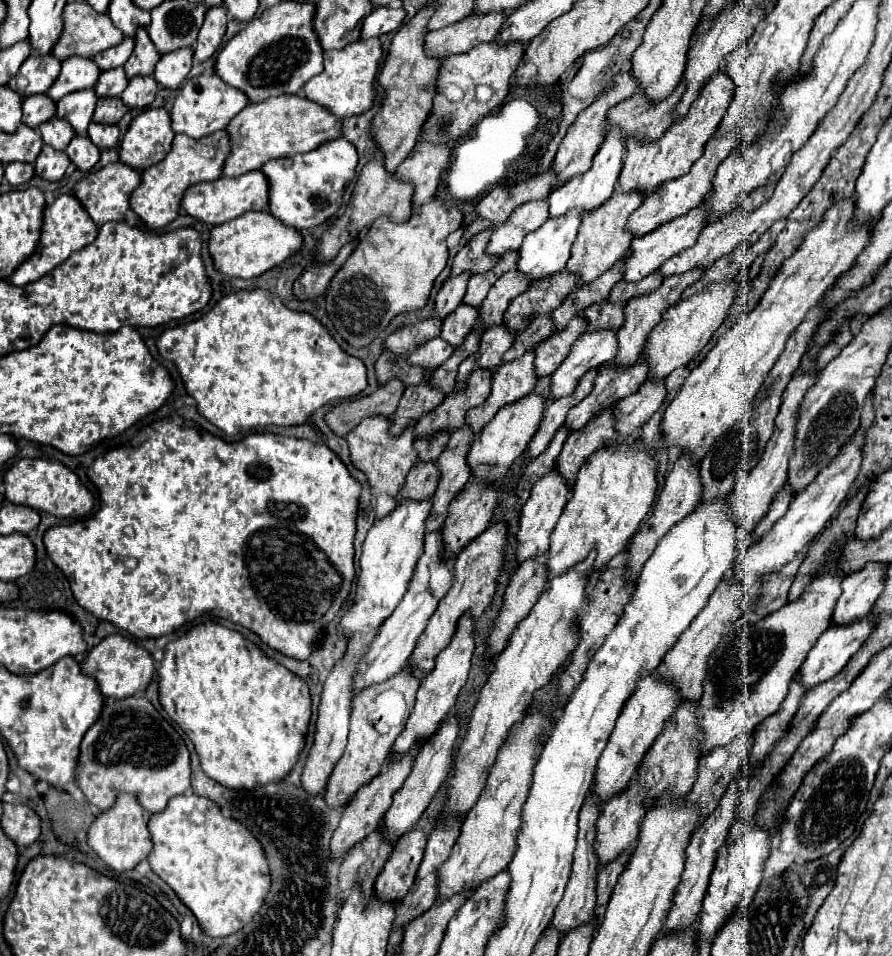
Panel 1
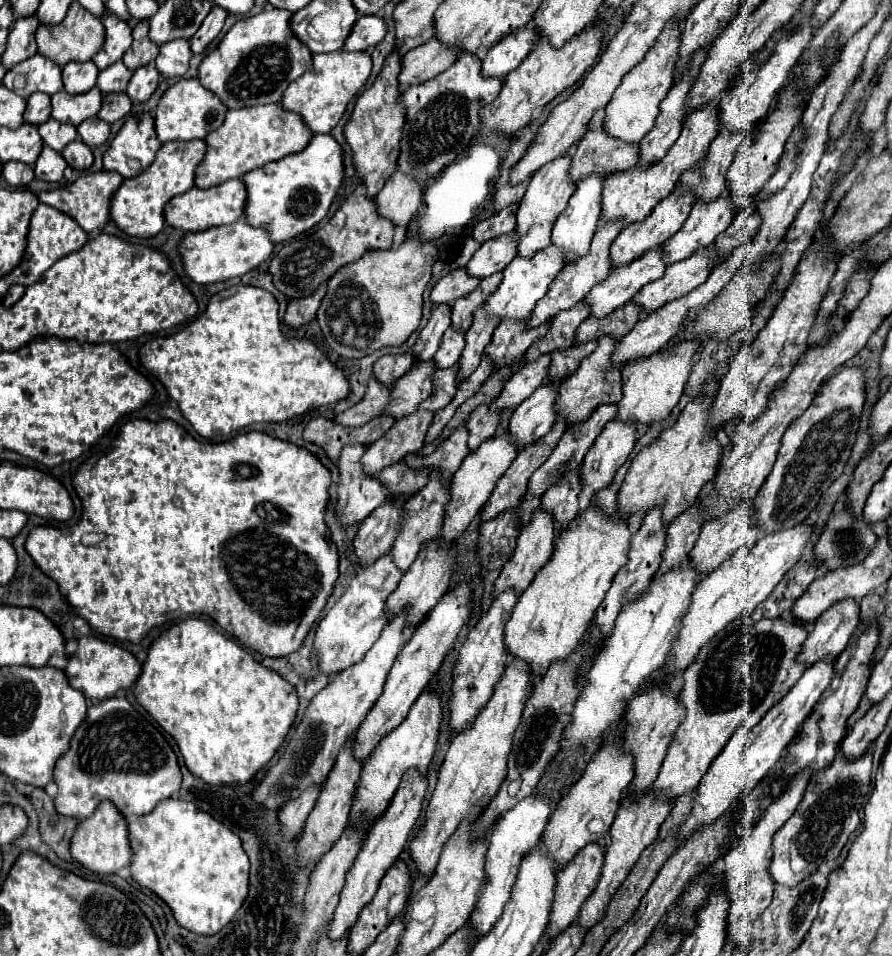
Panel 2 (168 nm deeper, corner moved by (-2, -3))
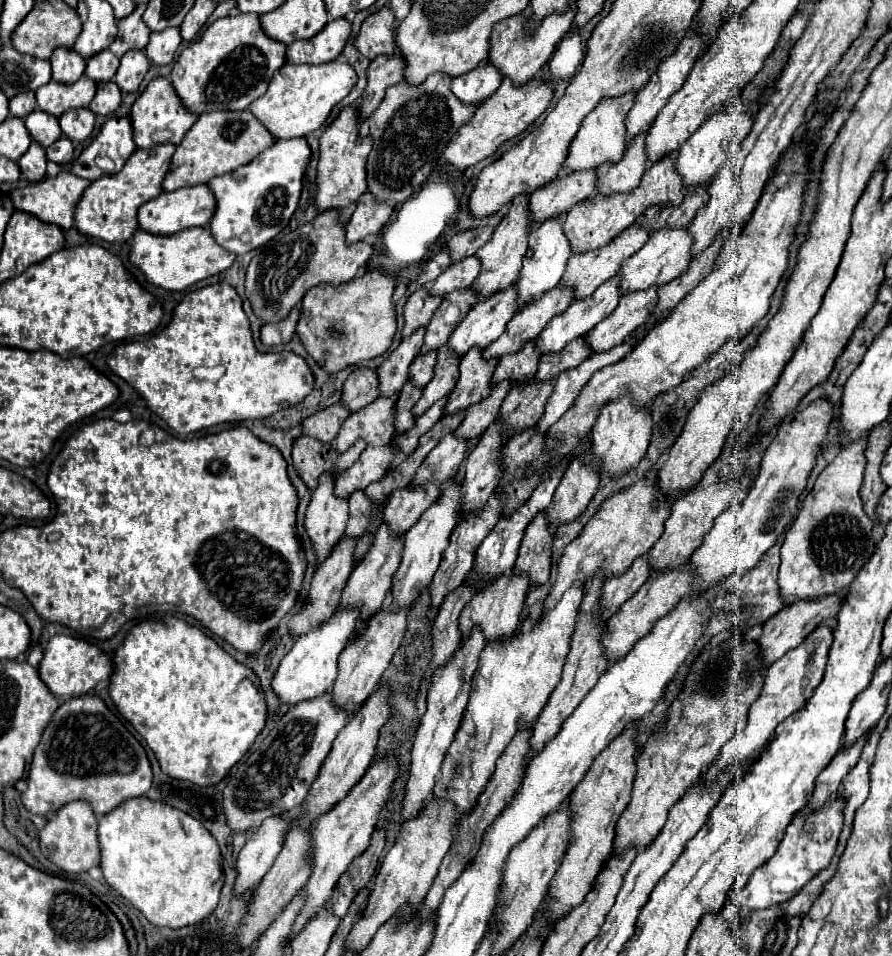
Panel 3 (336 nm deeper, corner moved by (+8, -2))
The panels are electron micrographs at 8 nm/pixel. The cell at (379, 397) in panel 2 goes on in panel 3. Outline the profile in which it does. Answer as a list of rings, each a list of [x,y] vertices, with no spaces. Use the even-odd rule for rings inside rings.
[[[341,403],[331,405],[311,417],[307,417],[301,425],[301,433],[307,437],[315,437],[321,443],[333,443],[345,417],[349,417],[349,409],[345,405],[341,405]]]

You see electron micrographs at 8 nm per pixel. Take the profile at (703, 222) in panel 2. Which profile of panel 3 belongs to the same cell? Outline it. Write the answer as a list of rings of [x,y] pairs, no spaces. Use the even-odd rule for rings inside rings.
[[[659,229],[647,239],[647,243],[635,255],[631,255],[621,263],[619,293],[625,295],[635,291],[645,291],[653,285],[665,285],[675,277],[683,275],[691,263],[691,255],[689,255],[691,245],[693,245],[693,239],[687,233],[687,229]]]

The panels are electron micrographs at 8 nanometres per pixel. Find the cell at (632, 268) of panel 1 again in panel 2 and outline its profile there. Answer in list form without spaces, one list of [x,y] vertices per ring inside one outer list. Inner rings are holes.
[[[663,246],[647,250],[643,258],[637,258],[629,266],[615,266],[609,276],[597,286],[593,286],[593,290],[585,296],[585,302],[591,306],[591,314],[603,318],[615,308],[621,308],[647,282],[653,282],[663,276],[665,268],[667,262],[663,258]]]

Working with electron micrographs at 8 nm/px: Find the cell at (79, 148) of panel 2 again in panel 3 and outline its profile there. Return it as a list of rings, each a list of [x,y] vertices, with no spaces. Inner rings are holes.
[[[59,137],[45,151],[47,151],[47,159],[59,165],[69,165],[73,161],[73,143],[67,137]]]

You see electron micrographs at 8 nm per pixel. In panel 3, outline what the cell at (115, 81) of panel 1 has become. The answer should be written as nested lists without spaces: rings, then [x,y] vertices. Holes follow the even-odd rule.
[[[105,49],[105,51],[95,53],[93,57],[89,57],[85,75],[87,75],[89,79],[93,79],[95,83],[99,83],[99,81],[109,81],[109,79],[115,77],[117,67],[119,67],[119,57],[113,55],[109,49]]]

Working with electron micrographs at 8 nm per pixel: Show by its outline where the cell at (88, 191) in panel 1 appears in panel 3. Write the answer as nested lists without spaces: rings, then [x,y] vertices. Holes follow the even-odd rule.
[[[63,169],[63,171],[59,171],[57,177],[45,177],[39,183],[33,183],[33,185],[9,191],[9,197],[11,197],[13,207],[17,211],[31,213],[37,219],[41,219],[43,223],[51,223],[51,225],[57,225],[57,227],[61,227],[61,229],[67,231],[67,229],[73,227],[73,207],[79,201],[81,193],[85,191],[87,185],[89,185],[87,179],[75,177],[73,173],[69,173],[69,171]]]

